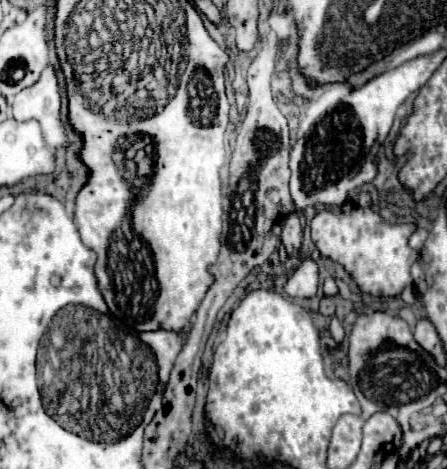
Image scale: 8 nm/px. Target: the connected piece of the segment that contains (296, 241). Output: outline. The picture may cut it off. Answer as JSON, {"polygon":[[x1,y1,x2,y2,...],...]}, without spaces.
{"polygon":[[297,212,287,216,285,226,283,226,283,234,281,234,281,242,285,246,287,256,295,256,299,252,299,248,303,244,303,226,301,226]]}

